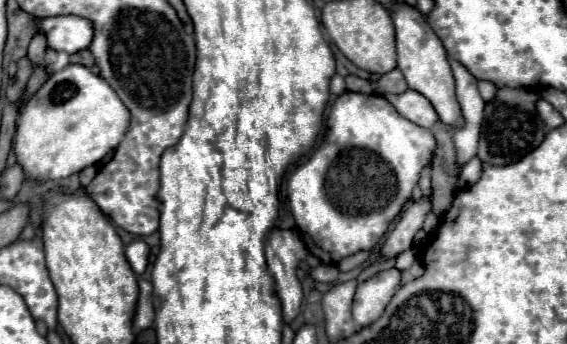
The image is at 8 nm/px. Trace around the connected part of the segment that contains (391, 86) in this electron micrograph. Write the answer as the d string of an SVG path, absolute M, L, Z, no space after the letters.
M393 68L391 72L383 74L381 80L375 84L377 92L387 92L387 94L401 94L407 88L409 86L407 86L407 82L405 82L405 78L403 78L403 74L401 74L399 68Z

